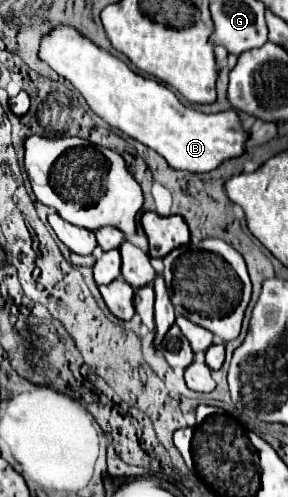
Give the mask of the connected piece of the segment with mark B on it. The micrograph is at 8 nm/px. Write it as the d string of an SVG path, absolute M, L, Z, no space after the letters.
M73 27L53 29L43 39L39 57L81 91L95 115L111 127L121 129L125 135L155 149L173 169L207 173L219 167L225 159L245 155L247 151L249 131L241 125L241 119L233 109L207 115L185 107L163 83L131 71L123 61L81 37Z

